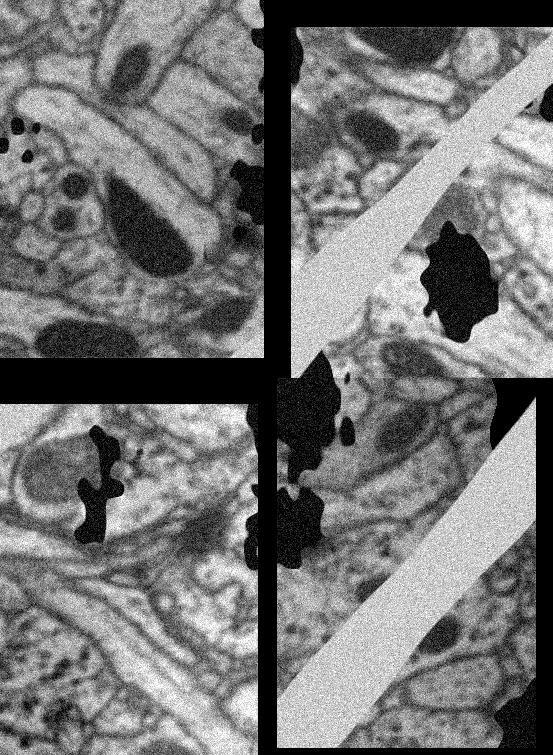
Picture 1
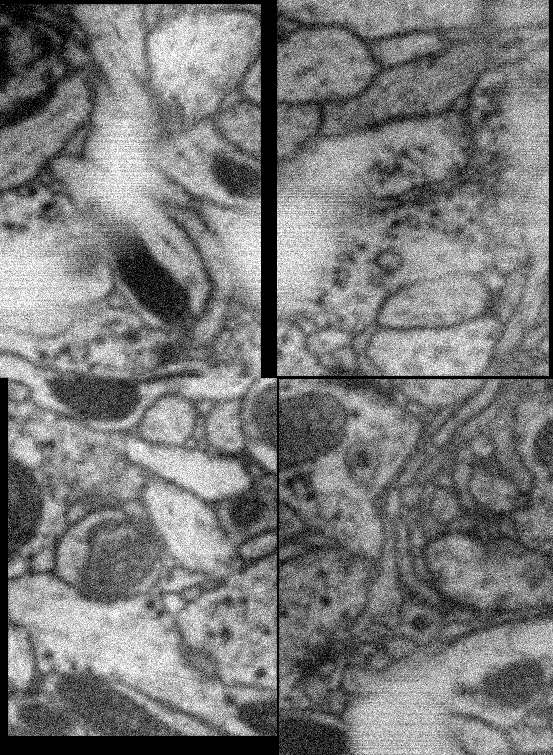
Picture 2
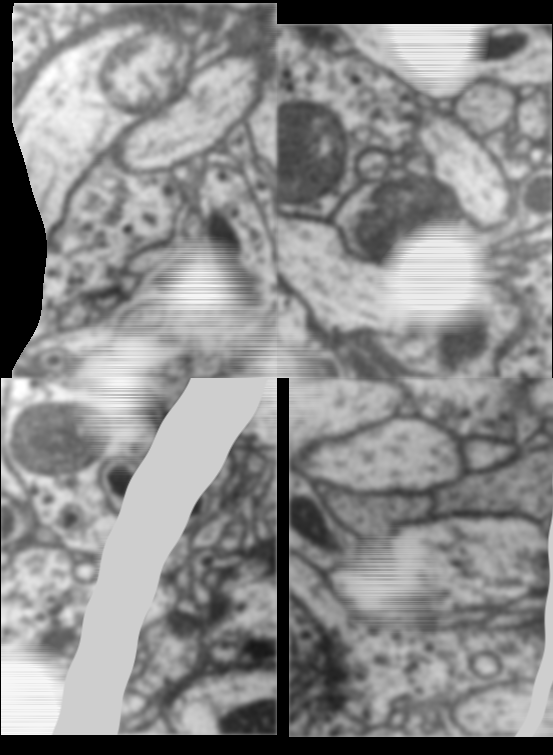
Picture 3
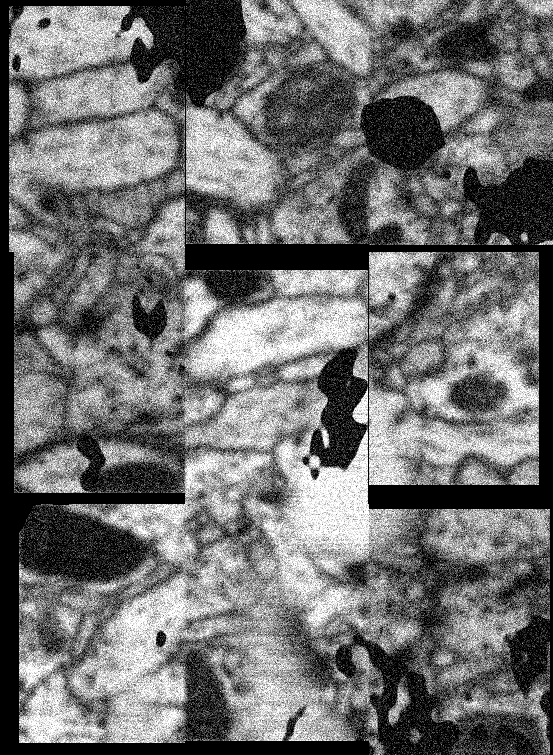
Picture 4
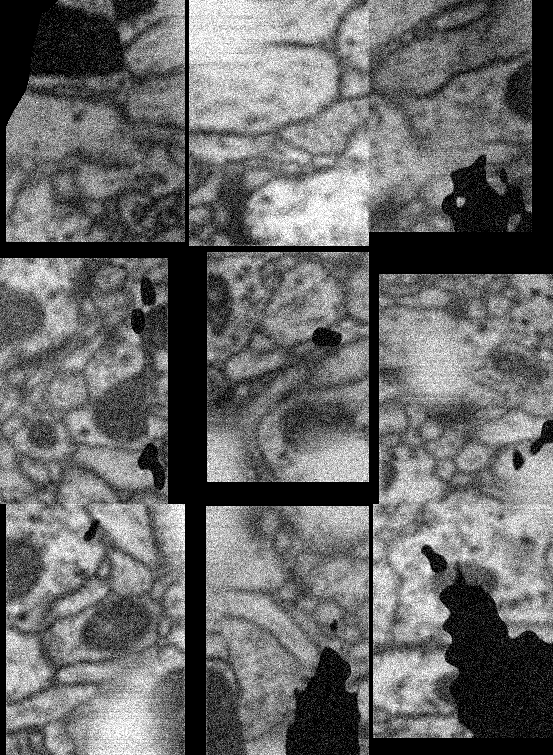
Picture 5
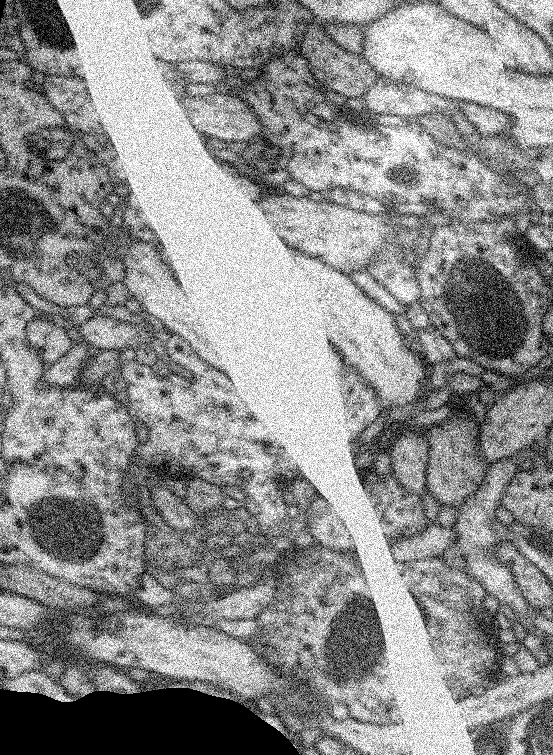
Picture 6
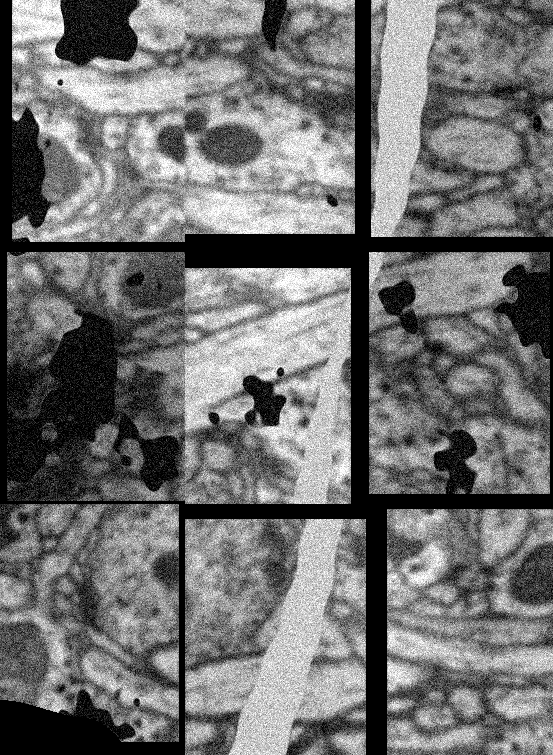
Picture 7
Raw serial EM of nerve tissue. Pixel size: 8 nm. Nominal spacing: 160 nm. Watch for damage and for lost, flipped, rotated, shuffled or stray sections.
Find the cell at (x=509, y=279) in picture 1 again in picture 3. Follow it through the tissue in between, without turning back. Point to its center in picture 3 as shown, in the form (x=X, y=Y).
(x=17, y=619)

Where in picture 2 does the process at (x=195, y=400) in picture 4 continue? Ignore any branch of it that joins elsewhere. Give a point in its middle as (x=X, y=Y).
(x=386, y=53)

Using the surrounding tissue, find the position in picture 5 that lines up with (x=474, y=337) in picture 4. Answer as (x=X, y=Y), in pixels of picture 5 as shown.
(x=116, y=354)

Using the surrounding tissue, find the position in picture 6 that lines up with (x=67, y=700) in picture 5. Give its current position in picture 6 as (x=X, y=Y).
(x=521, y=631)

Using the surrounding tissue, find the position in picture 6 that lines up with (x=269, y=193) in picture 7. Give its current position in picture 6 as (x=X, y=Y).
(x=385, y=216)

